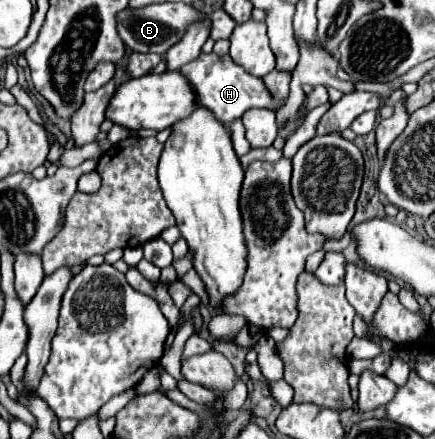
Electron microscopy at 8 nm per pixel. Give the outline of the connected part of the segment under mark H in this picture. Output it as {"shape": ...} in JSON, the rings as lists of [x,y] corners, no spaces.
{"shape":[[[213,52],[201,54],[197,60],[185,64],[181,68],[181,74],[185,74],[193,82],[201,106],[213,112],[213,116],[223,124],[241,118],[249,108],[269,108],[275,112],[281,108],[281,104],[275,102],[273,96],[267,92],[263,80],[245,72],[239,64],[231,60],[231,56],[217,56]]]}

